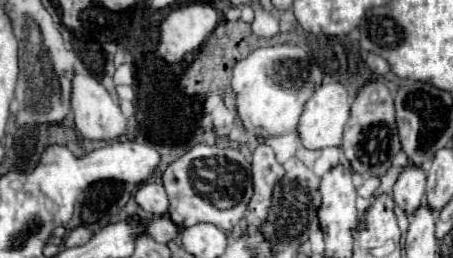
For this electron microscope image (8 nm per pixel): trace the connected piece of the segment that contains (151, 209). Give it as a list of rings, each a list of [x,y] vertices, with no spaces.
[[[145,183],[137,191],[135,201],[141,205],[143,211],[157,215],[157,217],[161,217],[169,211],[169,197],[167,197],[165,187],[161,183]]]

